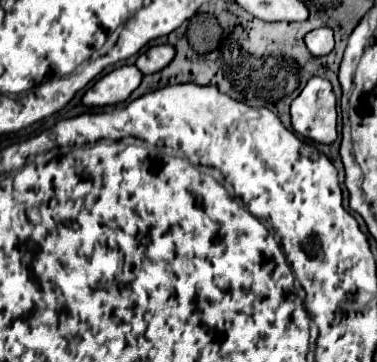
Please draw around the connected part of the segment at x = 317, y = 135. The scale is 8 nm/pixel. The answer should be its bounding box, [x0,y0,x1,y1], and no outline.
[290,78,336,144]

